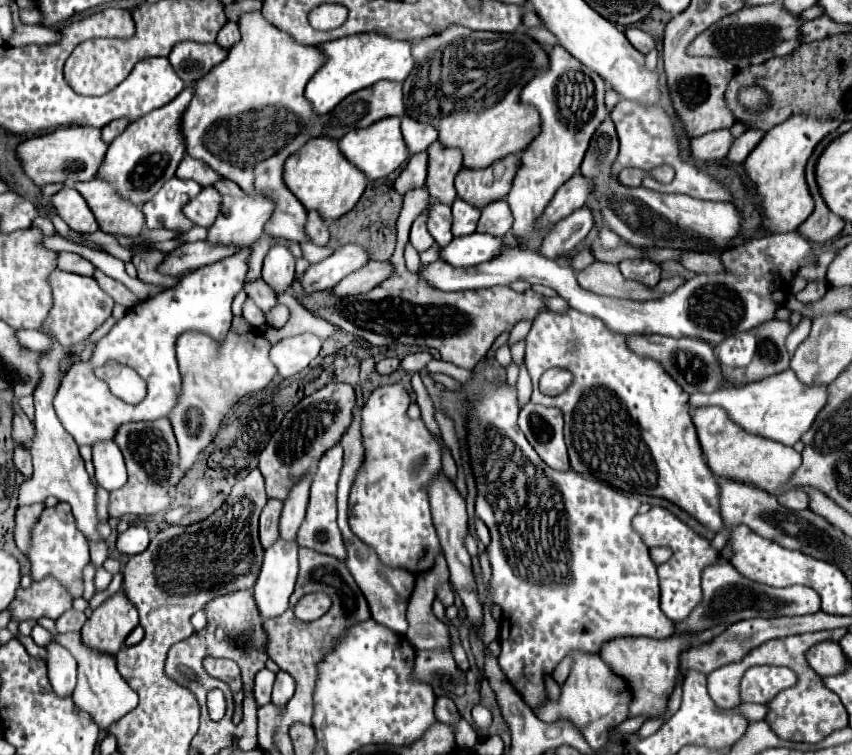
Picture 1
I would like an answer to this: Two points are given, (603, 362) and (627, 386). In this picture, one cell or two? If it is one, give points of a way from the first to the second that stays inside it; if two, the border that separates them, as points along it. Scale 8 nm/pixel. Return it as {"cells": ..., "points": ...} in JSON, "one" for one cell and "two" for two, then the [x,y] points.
{"cells":"one","points":[[623,376]]}

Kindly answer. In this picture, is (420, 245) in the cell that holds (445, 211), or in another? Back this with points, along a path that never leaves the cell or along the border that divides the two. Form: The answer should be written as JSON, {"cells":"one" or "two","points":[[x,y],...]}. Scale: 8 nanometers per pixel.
{"cells":"two","points":[[427,209],[427,228],[429,229],[429,234],[431,234],[431,236],[435,239],[436,244]]}

